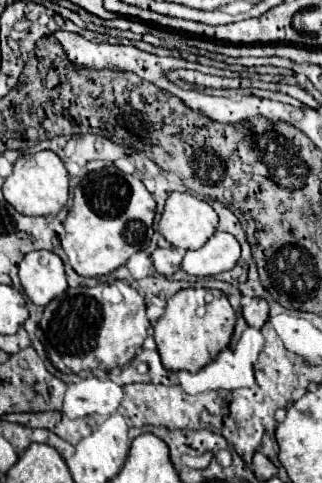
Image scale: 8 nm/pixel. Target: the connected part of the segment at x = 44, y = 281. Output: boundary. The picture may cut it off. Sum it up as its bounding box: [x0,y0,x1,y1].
[20,250,68,306]

